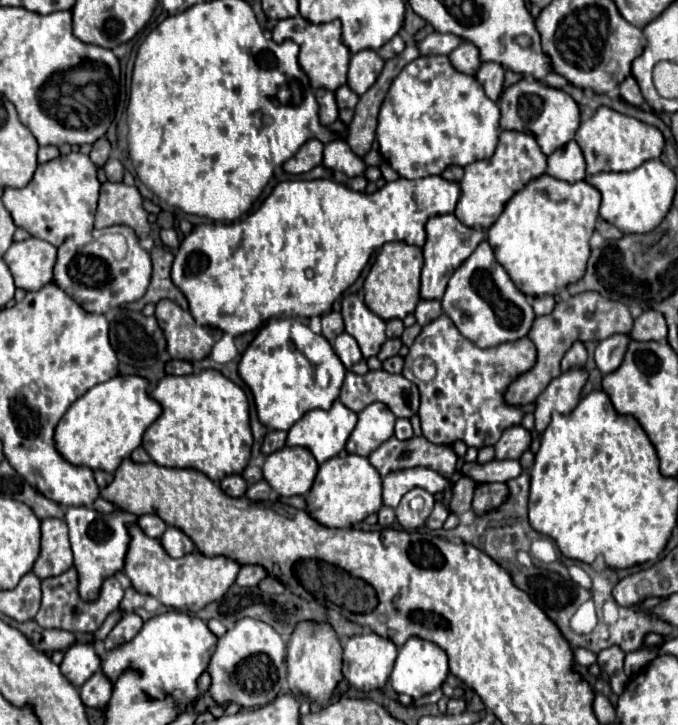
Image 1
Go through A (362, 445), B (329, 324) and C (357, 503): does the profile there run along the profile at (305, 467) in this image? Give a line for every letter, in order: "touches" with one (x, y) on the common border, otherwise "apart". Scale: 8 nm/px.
A: apart
B: apart
C: touches (313, 480)

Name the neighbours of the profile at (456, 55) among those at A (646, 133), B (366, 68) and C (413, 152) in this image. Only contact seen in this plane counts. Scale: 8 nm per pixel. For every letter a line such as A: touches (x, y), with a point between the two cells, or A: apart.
A: apart
B: apart
C: touches (457, 69)

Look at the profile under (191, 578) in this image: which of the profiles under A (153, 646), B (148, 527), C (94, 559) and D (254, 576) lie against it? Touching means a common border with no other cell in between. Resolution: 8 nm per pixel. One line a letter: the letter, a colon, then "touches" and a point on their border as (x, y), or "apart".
A: touches (179, 610)
B: touches (145, 533)
C: touches (128, 545)
D: touches (237, 574)

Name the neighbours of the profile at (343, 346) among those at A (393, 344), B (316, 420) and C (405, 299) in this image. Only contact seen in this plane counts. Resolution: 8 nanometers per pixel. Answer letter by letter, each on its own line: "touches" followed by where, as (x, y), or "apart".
A: apart
B: apart
C: apart

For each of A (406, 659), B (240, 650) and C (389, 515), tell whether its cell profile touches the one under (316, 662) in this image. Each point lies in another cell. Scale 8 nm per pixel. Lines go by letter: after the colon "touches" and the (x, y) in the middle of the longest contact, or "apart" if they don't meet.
A: apart
B: touches (285, 663)
C: apart

